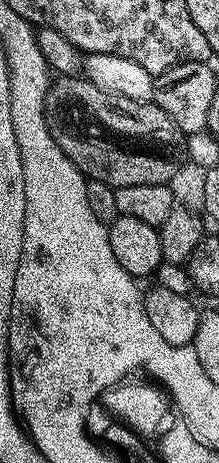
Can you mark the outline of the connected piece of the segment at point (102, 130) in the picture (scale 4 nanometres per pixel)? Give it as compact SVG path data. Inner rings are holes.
M61 76L50 85L43 104L49 135L57 141L61 151L76 164L91 182L102 182L114 190L139 184L172 183L183 162L183 135L177 125L152 102L136 102L95 88L84 76Z

